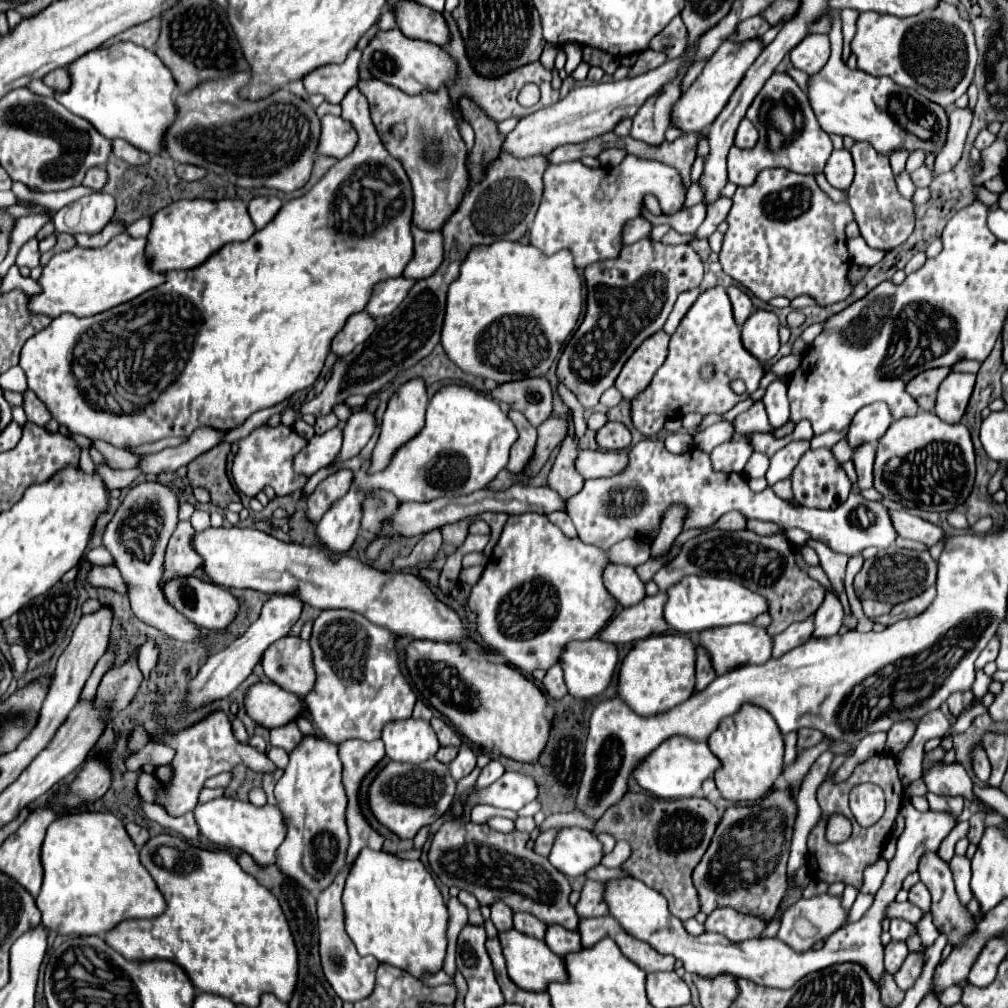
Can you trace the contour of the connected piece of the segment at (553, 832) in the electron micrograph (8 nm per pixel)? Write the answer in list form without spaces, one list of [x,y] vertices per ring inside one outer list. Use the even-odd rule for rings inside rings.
[[[550,828],[550,830],[544,830],[538,840],[536,840],[536,846],[534,846],[534,852],[542,854],[542,856],[548,856],[550,850],[552,850],[552,844],[554,844],[554,836],[558,836],[562,828]]]

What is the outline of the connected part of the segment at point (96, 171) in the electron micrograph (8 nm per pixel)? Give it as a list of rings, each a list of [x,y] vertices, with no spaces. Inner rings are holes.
[[[90,168],[82,180],[82,186],[90,186],[94,190],[102,190],[106,184],[106,170],[104,168]]]

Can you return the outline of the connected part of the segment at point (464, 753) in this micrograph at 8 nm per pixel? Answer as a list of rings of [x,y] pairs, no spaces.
[[[462,744],[458,756],[450,762],[450,772],[452,772],[454,780],[468,776],[474,768],[476,768],[476,754],[472,752],[472,748],[468,744]]]

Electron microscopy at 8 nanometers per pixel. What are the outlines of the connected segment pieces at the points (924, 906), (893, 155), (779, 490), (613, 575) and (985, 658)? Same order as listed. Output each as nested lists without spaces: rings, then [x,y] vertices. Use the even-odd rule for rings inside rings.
[[[918,882],[910,888],[910,898],[908,900],[924,912],[930,910],[930,892],[926,892],[926,886],[922,882]]]
[[[900,148],[900,150],[894,150],[894,152],[890,152],[890,154],[888,154],[888,158],[890,158],[890,164],[892,164],[892,170],[894,170],[896,174],[900,174],[900,172],[904,170],[908,154],[910,154],[910,152],[908,152],[908,150],[904,150],[904,148]]]
[[[790,478],[780,480],[778,484],[772,486],[772,490],[782,498],[782,500],[790,500],[792,498],[792,486],[790,486]]]
[[[608,562],[602,570],[606,590],[618,600],[620,606],[634,606],[638,600],[646,596],[644,584],[640,582],[636,570],[632,566],[618,566]]]
[[[996,634],[996,636],[988,642],[988,646],[980,652],[980,656],[978,656],[978,660],[976,660],[976,668],[984,668],[986,662],[996,660],[996,656],[998,656],[998,648],[1000,648],[1000,644],[998,644],[998,634]]]

